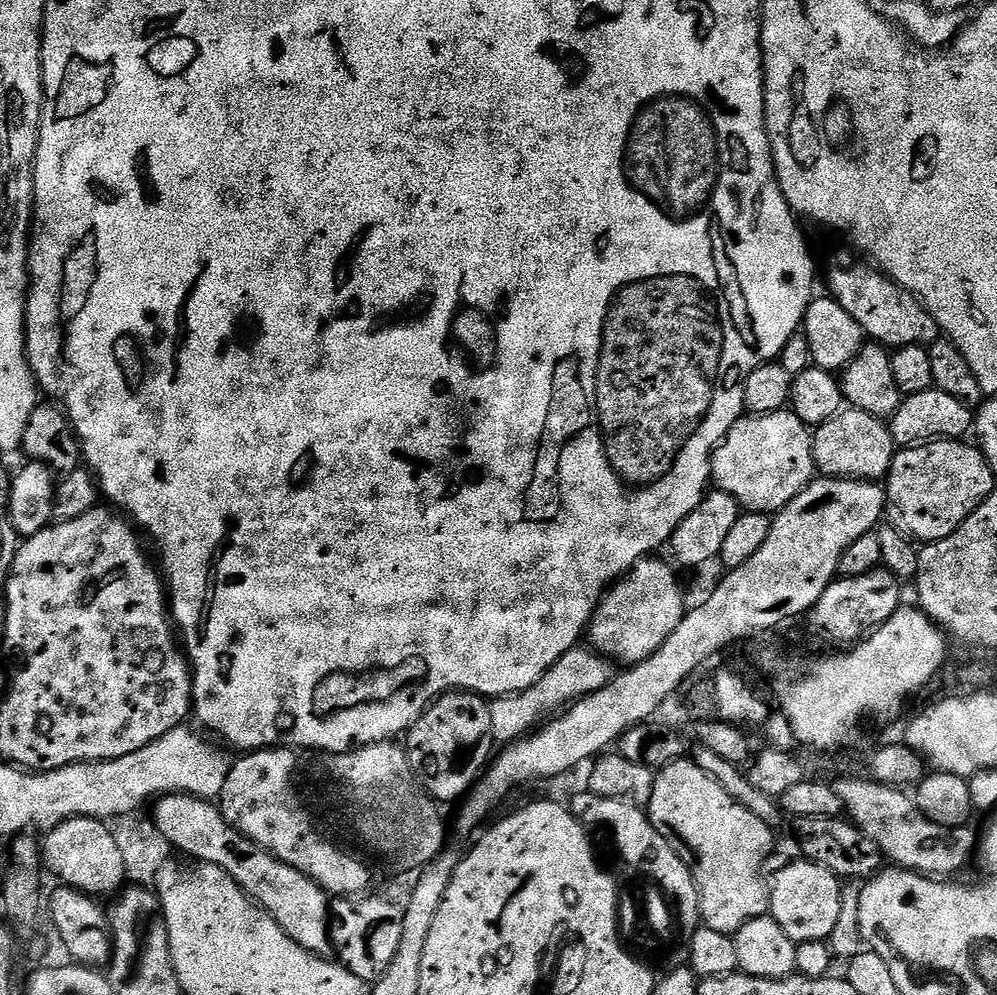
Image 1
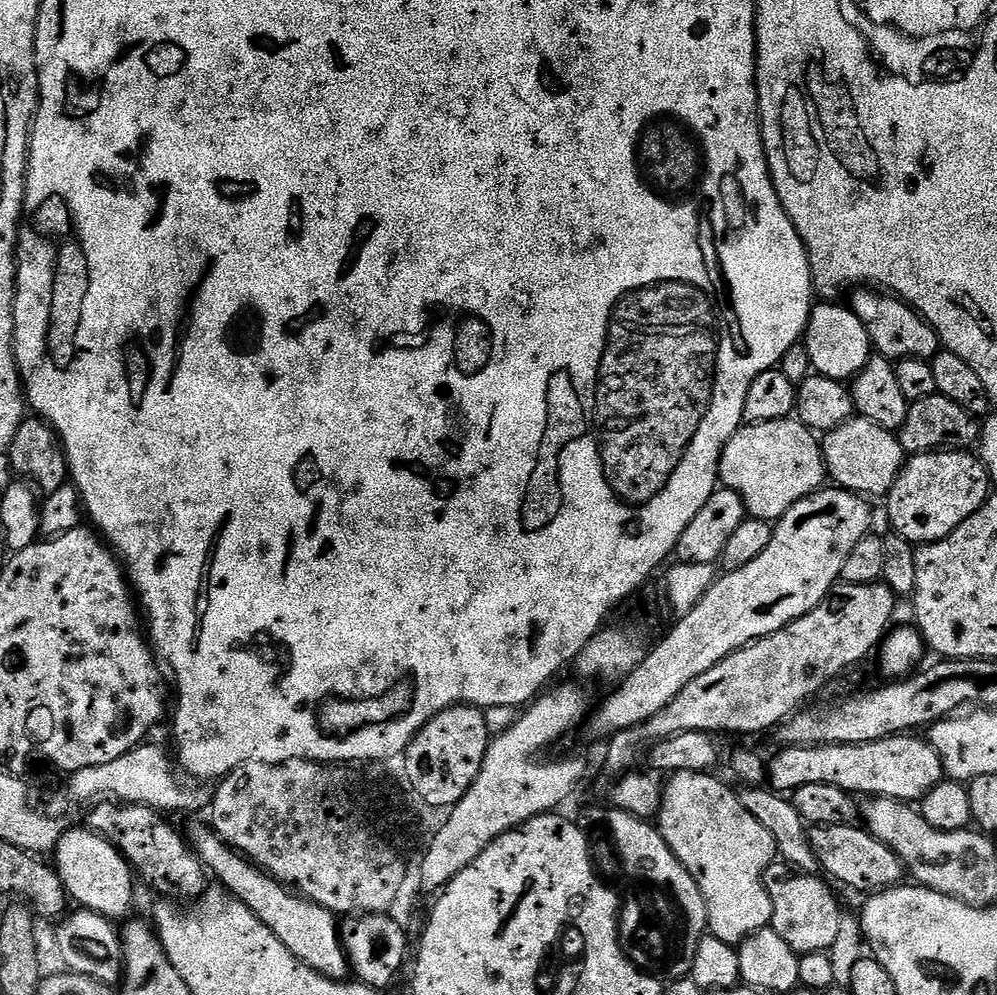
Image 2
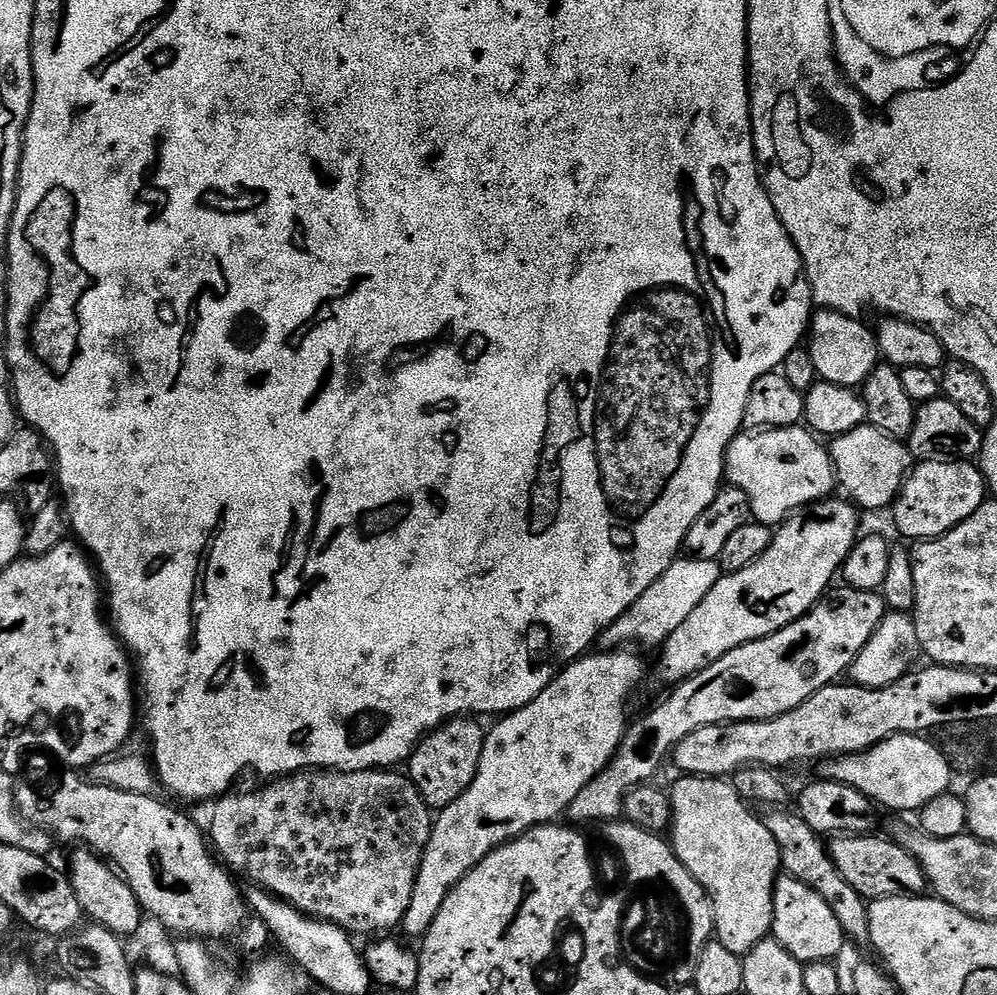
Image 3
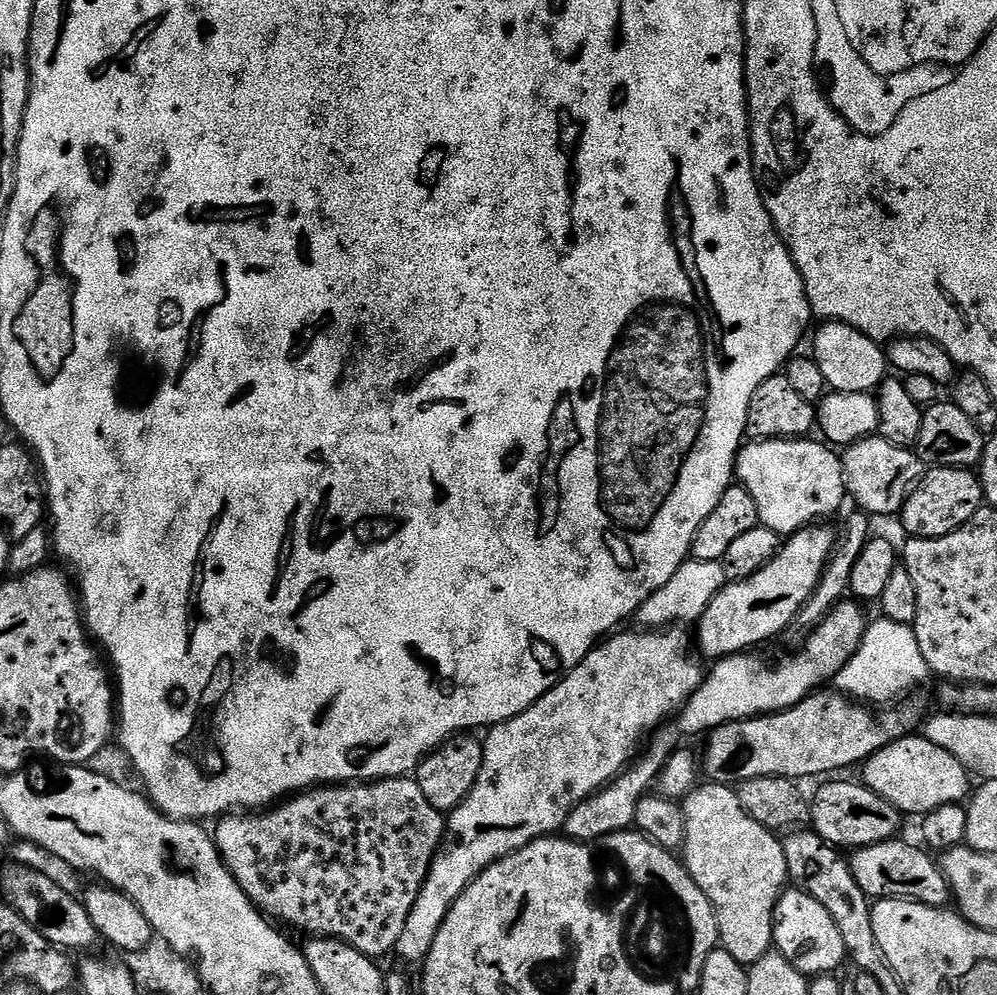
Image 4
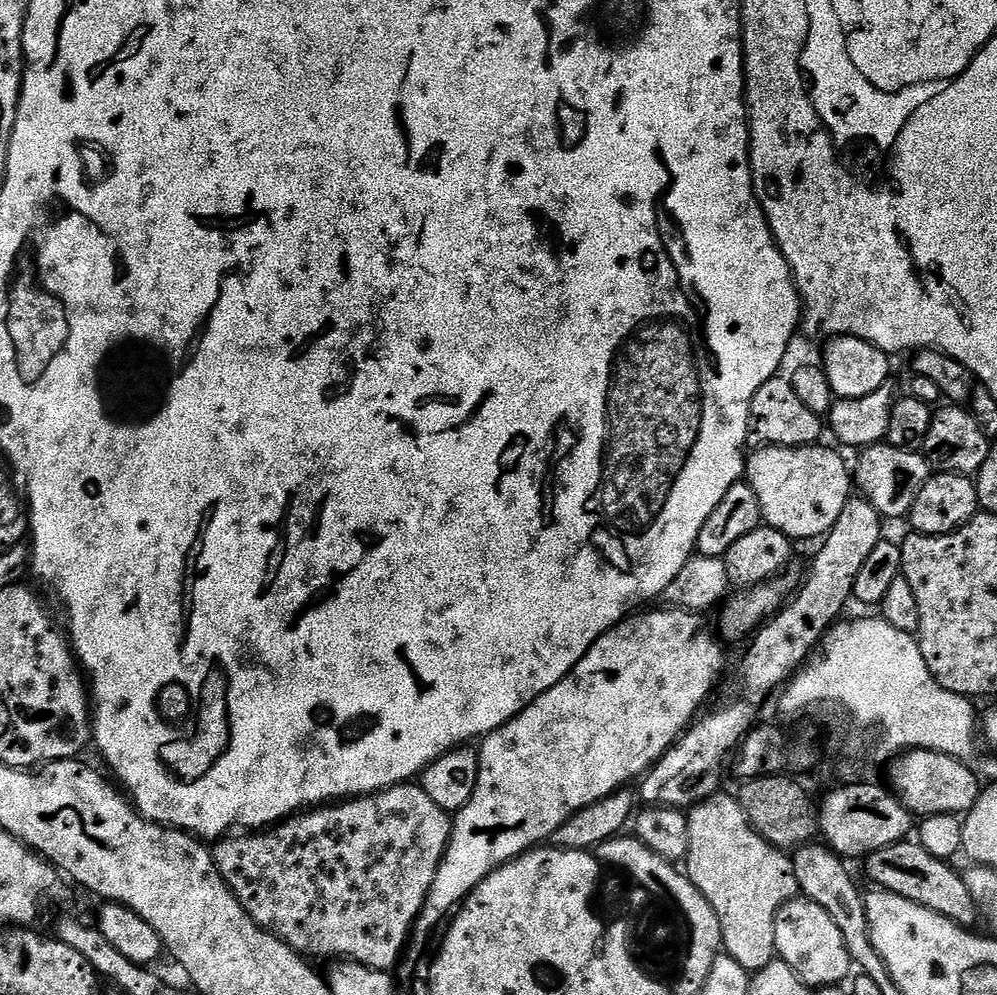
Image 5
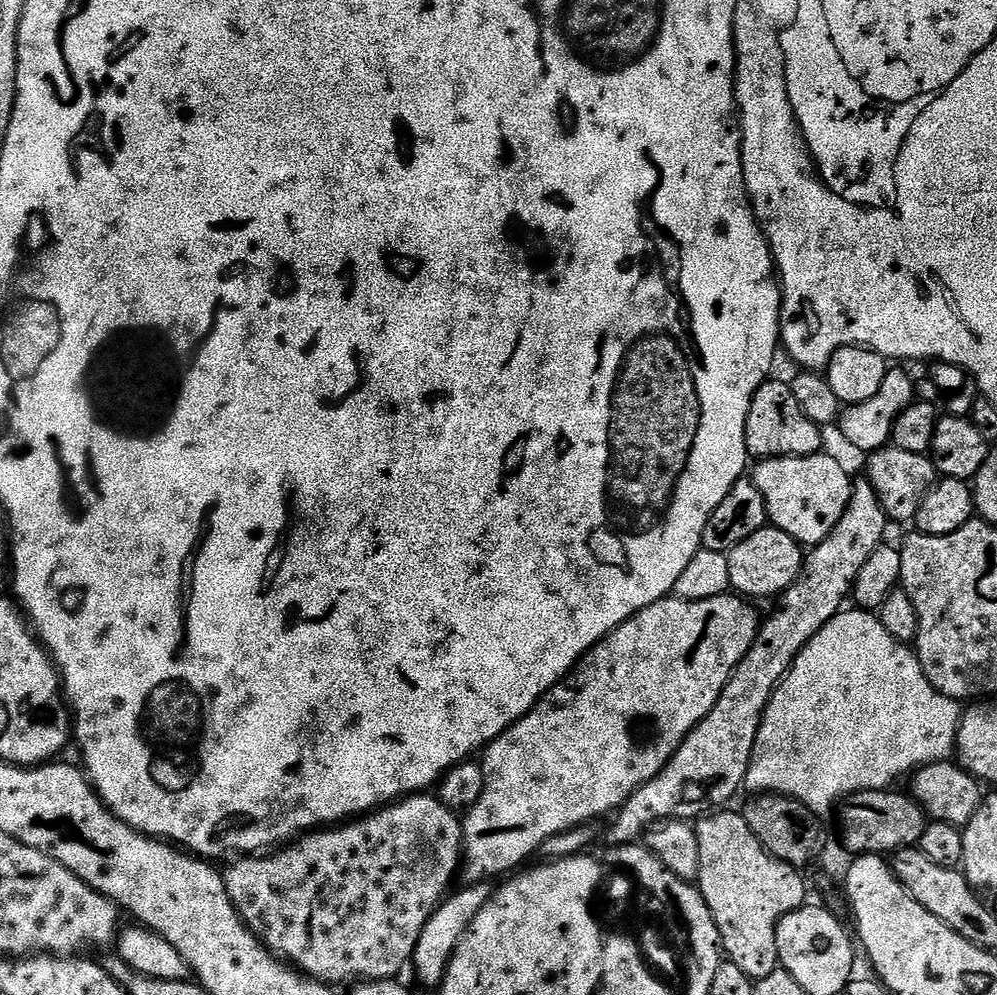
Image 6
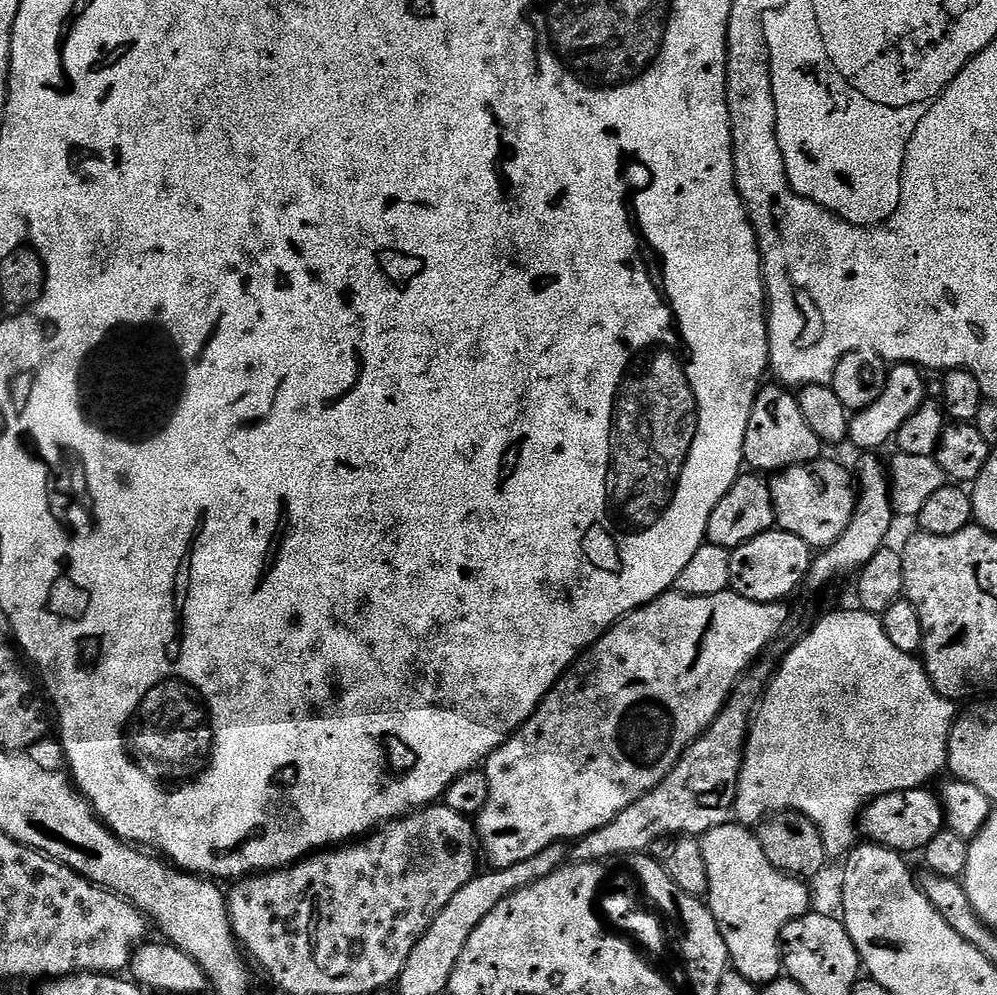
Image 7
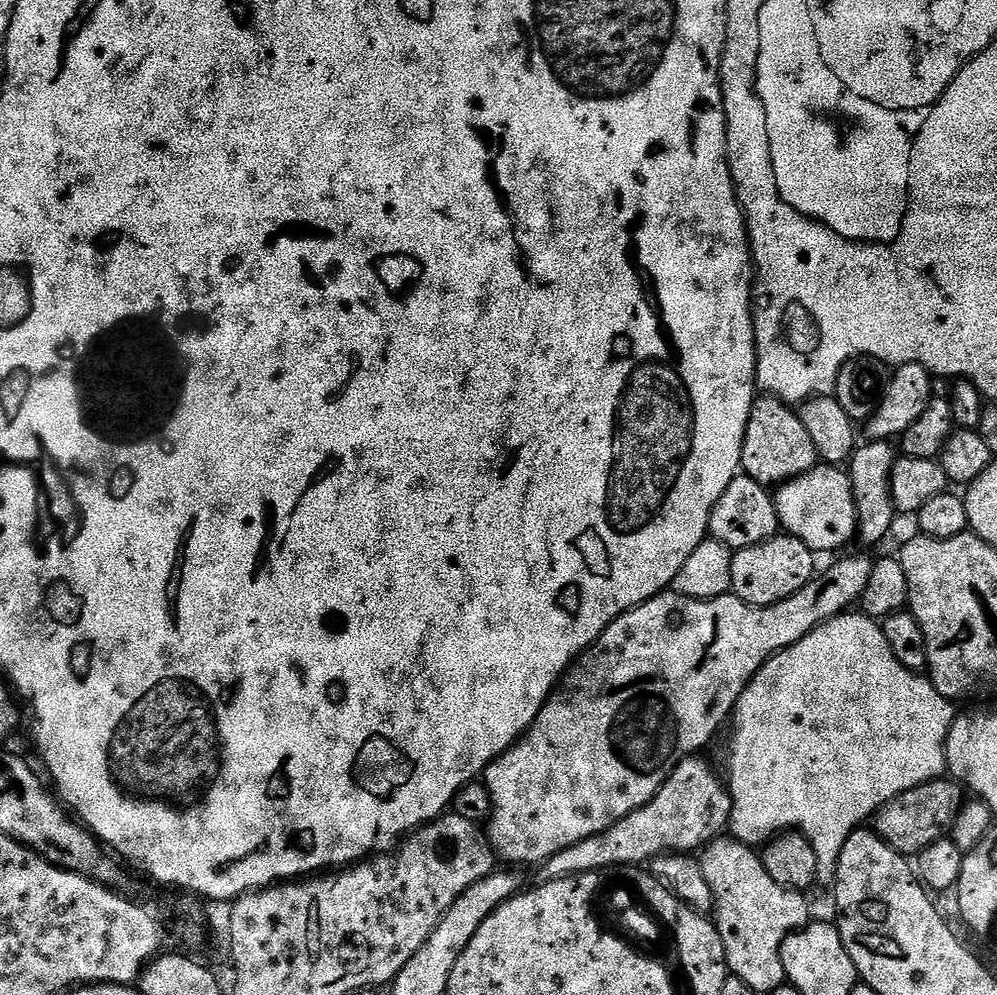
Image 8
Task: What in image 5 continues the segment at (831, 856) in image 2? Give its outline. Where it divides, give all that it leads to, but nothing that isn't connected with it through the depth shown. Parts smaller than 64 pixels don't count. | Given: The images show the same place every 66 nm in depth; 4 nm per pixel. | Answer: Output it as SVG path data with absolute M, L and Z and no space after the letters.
M901 840L882 850L874 850L863 864L865 874L876 883L873 885L877 889L898 894L918 906L926 906L926 910L950 918L961 928L972 930L977 927L976 923L981 923L980 911L978 906L974 906L974 898L970 898L970 888L966 886L963 875L959 871L956 873L949 861L926 854L919 842Z

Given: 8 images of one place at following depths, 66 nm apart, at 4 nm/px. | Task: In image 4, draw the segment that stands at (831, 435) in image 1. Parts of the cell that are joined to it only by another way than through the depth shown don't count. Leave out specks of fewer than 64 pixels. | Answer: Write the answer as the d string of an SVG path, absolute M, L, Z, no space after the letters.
M879 434L867 436L864 440L859 440L847 445L843 449L842 459L844 461L844 486L849 497L856 499L855 507L869 517L892 516L903 512L904 503L908 501L908 493L916 487L921 475L922 465L915 451L902 446L894 446L894 442L883 440Z

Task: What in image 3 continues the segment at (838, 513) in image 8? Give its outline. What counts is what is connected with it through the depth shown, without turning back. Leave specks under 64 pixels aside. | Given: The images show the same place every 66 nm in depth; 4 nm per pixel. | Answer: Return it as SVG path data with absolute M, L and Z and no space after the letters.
M797 426L794 428L770 428L767 430L744 430L735 436L731 444L728 445L728 453L724 459L726 480L731 487L742 490L742 494L746 494L746 498L750 498L750 510L752 511L752 520L755 521L755 523L779 526L783 524L792 513L799 512L801 508L806 508L810 504L816 504L819 500L827 500L833 495L832 487L835 489L838 481L836 478L836 471L832 465L832 454L825 445L823 448L819 442L821 443L821 441L804 426Z

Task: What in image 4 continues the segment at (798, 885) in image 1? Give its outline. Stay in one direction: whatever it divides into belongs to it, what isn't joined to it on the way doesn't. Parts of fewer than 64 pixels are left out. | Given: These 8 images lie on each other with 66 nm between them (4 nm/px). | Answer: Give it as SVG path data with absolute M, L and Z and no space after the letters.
M795 886L785 890L776 903L772 915L772 942L775 951L781 952L790 966L809 978L839 973L839 968L846 964L842 934L838 926L834 926L834 918L830 918L826 906Z

